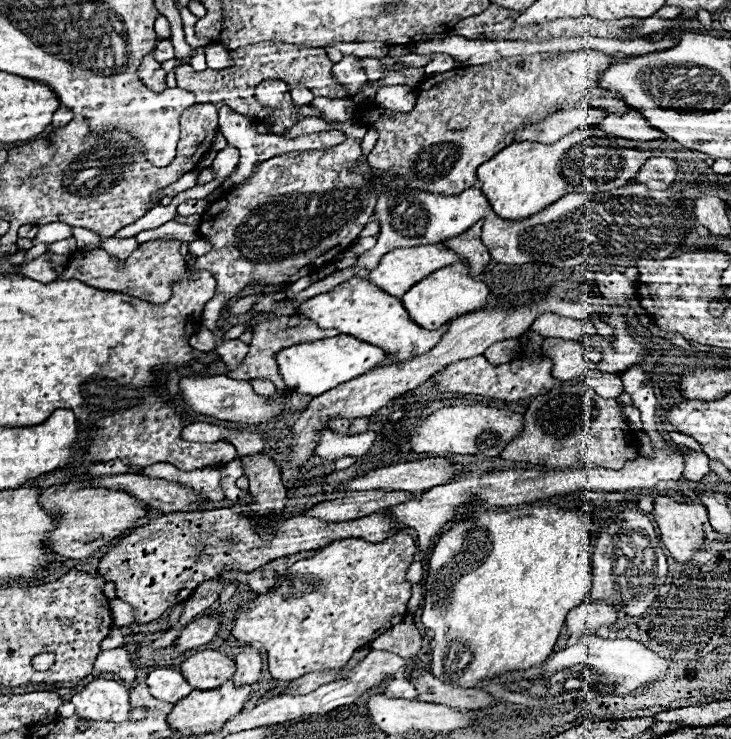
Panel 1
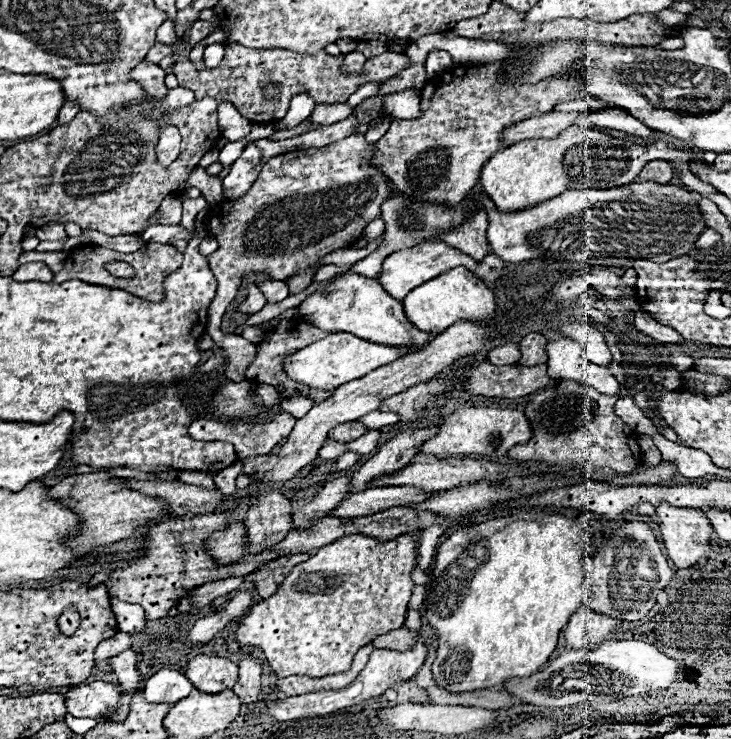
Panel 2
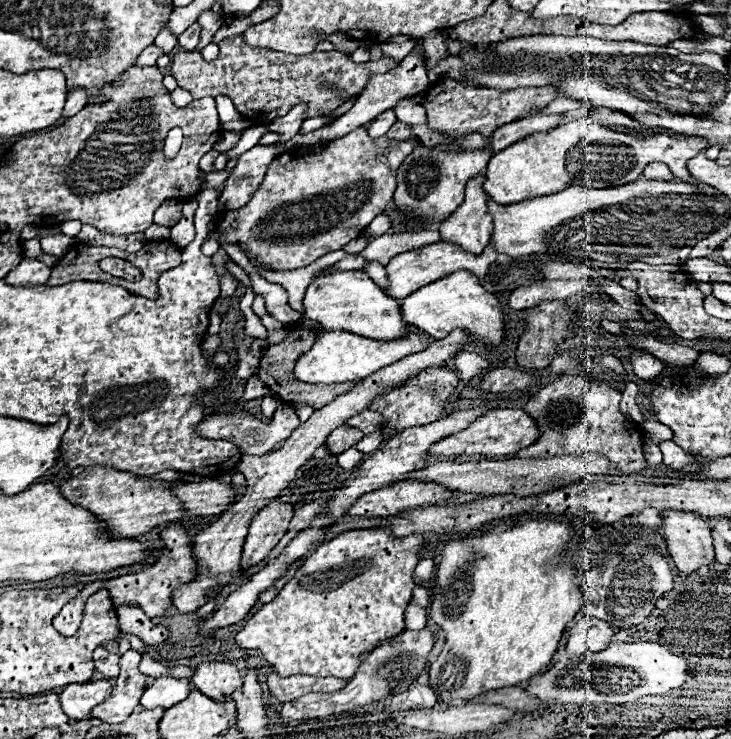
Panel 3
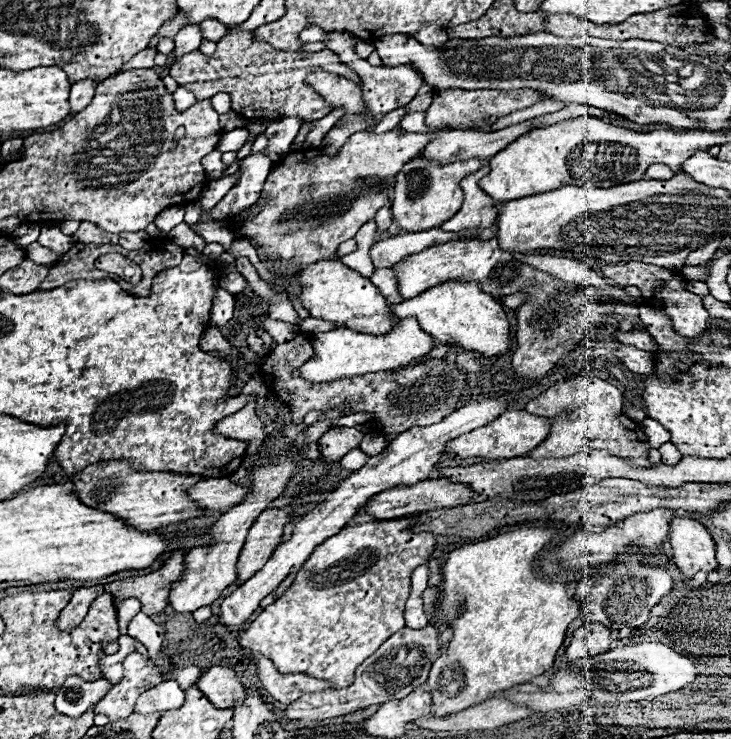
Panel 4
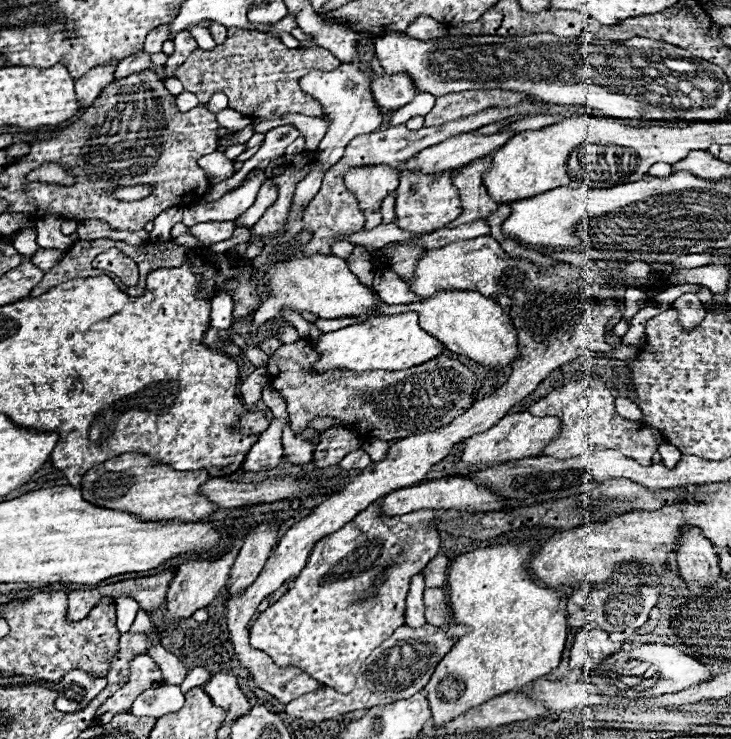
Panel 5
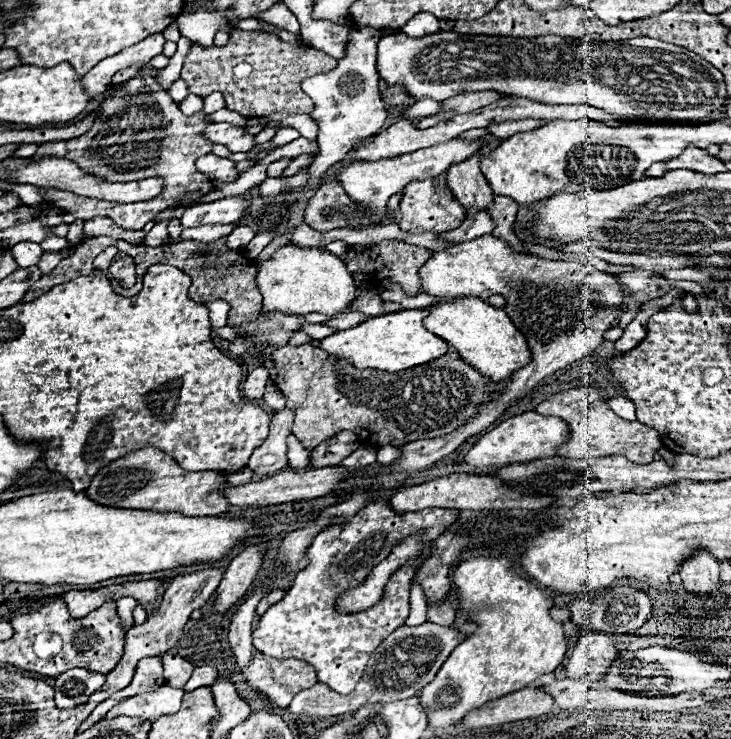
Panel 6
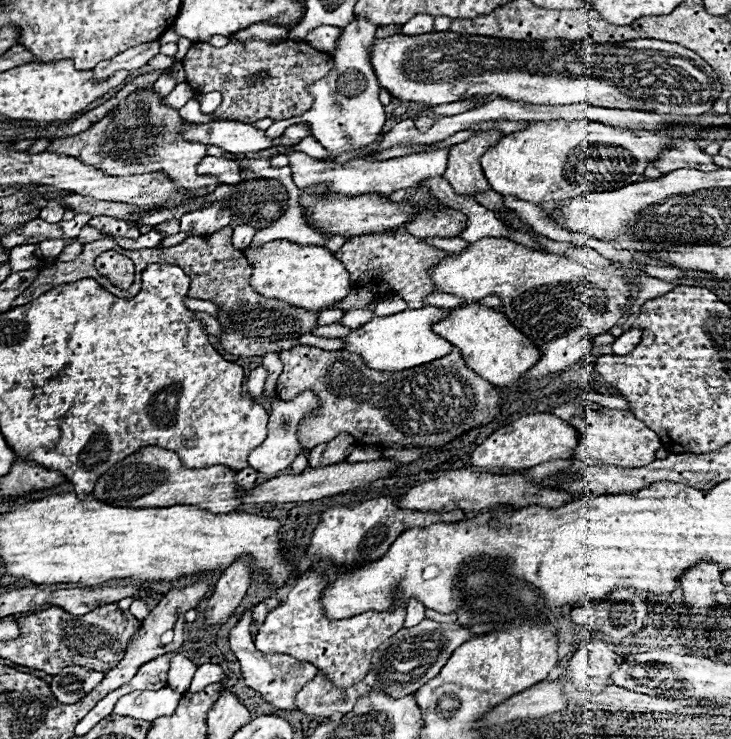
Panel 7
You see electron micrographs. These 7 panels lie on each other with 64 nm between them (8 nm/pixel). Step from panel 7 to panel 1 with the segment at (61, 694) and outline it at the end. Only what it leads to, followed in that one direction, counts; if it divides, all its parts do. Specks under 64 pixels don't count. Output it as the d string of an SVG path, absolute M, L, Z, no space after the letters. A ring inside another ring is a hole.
M98 678L84 686L80 692L72 696L72 704L76 706L76 714L90 720L140 720L146 716L144 708L130 706L130 690L124 682Z

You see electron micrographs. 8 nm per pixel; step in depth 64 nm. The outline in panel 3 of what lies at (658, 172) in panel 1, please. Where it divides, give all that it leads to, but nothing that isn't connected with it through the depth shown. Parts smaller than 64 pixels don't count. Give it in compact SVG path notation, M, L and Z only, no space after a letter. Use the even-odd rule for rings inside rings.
M652 162L652 164L648 164L646 168L644 168L644 172L642 172L642 178L646 178L646 180L672 180L674 178L674 174L670 172L670 168L666 166L666 164L662 164L662 162Z

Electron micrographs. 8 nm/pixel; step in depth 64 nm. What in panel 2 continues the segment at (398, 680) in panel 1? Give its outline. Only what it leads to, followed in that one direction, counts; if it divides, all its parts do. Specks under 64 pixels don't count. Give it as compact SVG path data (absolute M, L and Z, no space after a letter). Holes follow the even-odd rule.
M408 680L408 682L404 682L404 684L396 684L394 690L398 692L396 702L422 702L422 704L428 702L426 692L424 692L422 688L418 688L412 680Z

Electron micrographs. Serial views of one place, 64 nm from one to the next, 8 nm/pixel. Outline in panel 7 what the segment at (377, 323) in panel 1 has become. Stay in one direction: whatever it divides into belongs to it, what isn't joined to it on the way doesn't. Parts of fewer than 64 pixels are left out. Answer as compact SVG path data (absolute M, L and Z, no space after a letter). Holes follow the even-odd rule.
M274 240L260 250L244 250L250 266L254 268L250 284L266 298L284 300L290 306L306 308L310 312L332 310L344 296L352 292L350 274L340 260L322 246L302 246L288 240Z

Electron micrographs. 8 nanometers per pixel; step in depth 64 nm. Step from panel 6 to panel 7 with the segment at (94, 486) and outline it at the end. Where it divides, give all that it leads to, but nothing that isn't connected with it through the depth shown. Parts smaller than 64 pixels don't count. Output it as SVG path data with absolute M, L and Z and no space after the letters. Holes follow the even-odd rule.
M146 446L118 464L110 468L106 474L102 474L92 490L92 496L100 502L106 502L110 506L124 506L124 508L158 508L158 506L174 506L174 504L186 504L186 506L198 506L208 512L226 514L234 512L238 502L238 488L234 484L236 472L226 466L210 466L202 470L184 468L180 458L174 456L172 450L164 450L158 446Z

